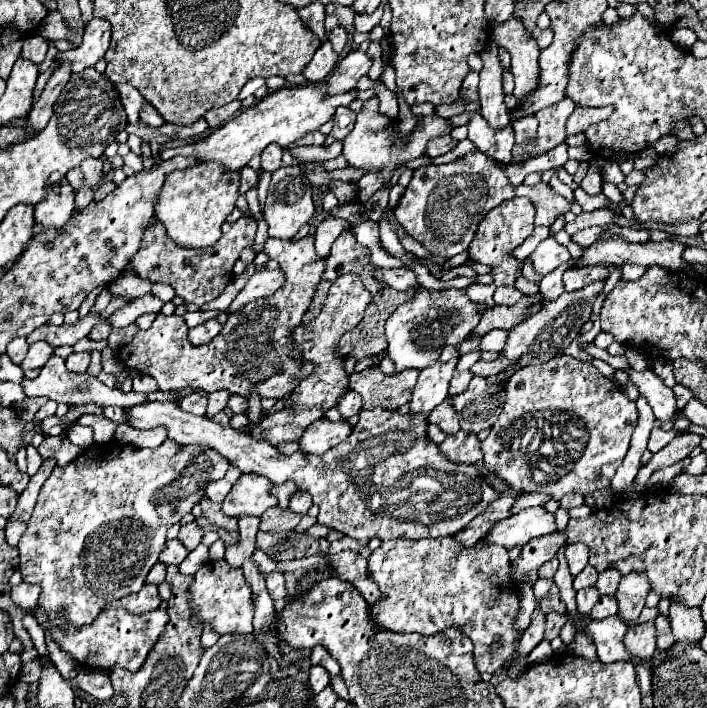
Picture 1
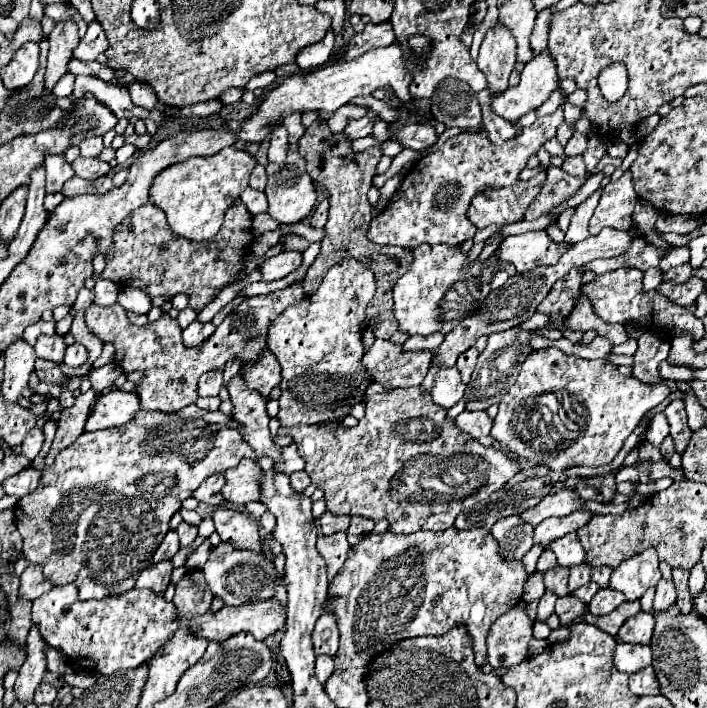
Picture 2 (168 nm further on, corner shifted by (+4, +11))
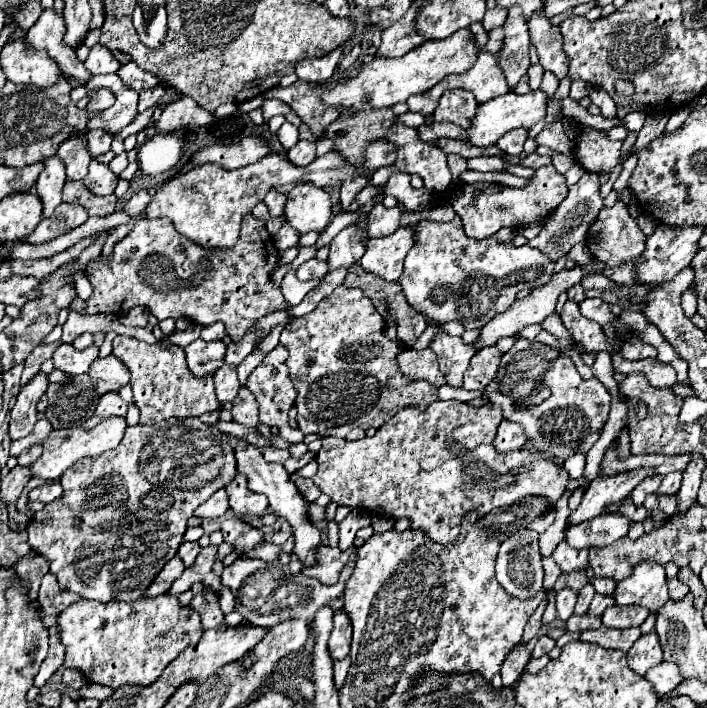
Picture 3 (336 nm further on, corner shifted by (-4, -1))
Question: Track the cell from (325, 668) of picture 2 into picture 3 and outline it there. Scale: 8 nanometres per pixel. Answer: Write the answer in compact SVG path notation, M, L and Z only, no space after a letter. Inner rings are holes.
M348 656L344 660L334 662L334 686L336 688L342 688L344 680L346 680L346 674L348 674L348 666L350 666L350 658Z

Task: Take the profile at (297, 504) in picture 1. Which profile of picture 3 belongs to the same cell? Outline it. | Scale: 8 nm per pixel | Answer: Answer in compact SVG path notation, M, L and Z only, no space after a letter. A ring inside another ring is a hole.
M292 474L292 480L294 480L294 484L298 486L300 494L302 494L302 496L304 496L308 502L314 502L314 500L320 496L320 490L314 486L312 478L300 478L300 476Z

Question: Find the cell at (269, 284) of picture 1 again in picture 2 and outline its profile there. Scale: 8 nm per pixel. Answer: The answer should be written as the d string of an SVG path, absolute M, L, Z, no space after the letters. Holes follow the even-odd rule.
M286 250L286 252L278 254L278 256L272 256L270 260L266 260L260 266L262 280L280 280L280 278L288 276L290 272L294 272L300 264L302 264L302 254Z

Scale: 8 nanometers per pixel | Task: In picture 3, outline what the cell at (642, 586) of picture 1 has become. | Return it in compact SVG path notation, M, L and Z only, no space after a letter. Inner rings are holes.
M652 560L636 566L632 576L618 582L614 590L614 600L620 606L638 604L638 606L648 608L650 612L656 612L658 608L662 608L670 600L668 588L666 588L664 566Z

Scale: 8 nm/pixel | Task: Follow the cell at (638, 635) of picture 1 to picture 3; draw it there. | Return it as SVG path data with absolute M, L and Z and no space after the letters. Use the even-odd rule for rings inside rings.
M654 632L640 636L640 640L636 640L628 650L628 666L640 676L644 676L648 668L660 664L662 660L662 650L658 644L658 636Z

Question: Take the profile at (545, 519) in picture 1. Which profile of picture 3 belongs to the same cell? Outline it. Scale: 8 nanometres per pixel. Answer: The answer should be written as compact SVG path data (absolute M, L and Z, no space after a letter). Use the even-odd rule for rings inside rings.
M636 470L618 476L598 476L590 486L584 490L584 498L576 510L570 512L566 524L580 524L584 520L592 520L596 516L608 514L614 504L624 500L640 480L654 474L652 470Z

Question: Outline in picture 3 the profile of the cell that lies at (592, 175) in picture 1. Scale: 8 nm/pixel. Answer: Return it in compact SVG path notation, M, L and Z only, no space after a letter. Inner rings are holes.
M582 126L582 138L574 148L576 162L586 172L612 172L620 160L622 142L610 142L602 130Z

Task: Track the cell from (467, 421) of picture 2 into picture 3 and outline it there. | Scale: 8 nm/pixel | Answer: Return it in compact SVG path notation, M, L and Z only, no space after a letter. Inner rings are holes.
M506 420L500 422L500 426L496 430L496 438L494 438L496 452L520 450L526 442L528 442L528 438L524 436L524 430L520 428L520 424L512 424Z

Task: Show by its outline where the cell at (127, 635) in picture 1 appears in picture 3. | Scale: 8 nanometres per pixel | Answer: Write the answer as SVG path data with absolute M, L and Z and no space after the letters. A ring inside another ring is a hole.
M166 594L156 598L142 598L132 604L128 602L102 604L80 598L78 602L64 608L64 612L60 612L56 624L60 632L60 642L66 646L64 666L80 670L88 682L104 684L110 688L118 688L124 684L138 684L138 686L152 684L160 676L160 672L170 664L172 658L176 658L190 644L196 644L196 640L200 640L200 636L204 634L200 626L200 616L188 606L180 606L178 598Z

